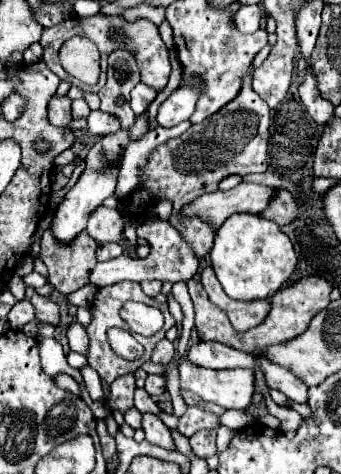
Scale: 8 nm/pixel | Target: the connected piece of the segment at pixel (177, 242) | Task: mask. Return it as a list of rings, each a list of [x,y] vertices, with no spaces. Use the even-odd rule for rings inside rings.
[[[141,218],[137,224],[137,230],[141,232],[139,236],[145,236],[145,240],[151,246],[151,252],[147,258],[131,258],[127,254],[121,254],[119,258],[99,262],[95,266],[95,272],[91,272],[91,284],[97,288],[109,286],[115,282],[123,280],[133,280],[133,282],[143,282],[143,280],[159,280],[159,282],[189,282],[197,274],[197,262],[199,258],[183,244],[183,238],[171,228],[171,224],[165,224],[165,220],[159,218]]]

